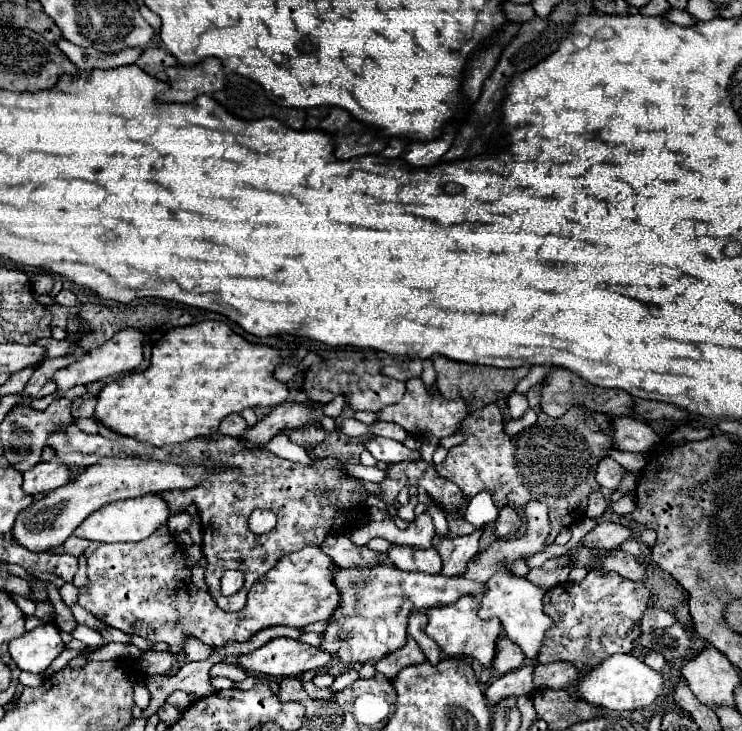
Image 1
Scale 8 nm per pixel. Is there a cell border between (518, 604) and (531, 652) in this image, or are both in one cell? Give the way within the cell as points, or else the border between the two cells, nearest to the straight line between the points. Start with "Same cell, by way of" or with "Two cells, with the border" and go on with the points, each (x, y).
Same cell, by way of (519, 631)

